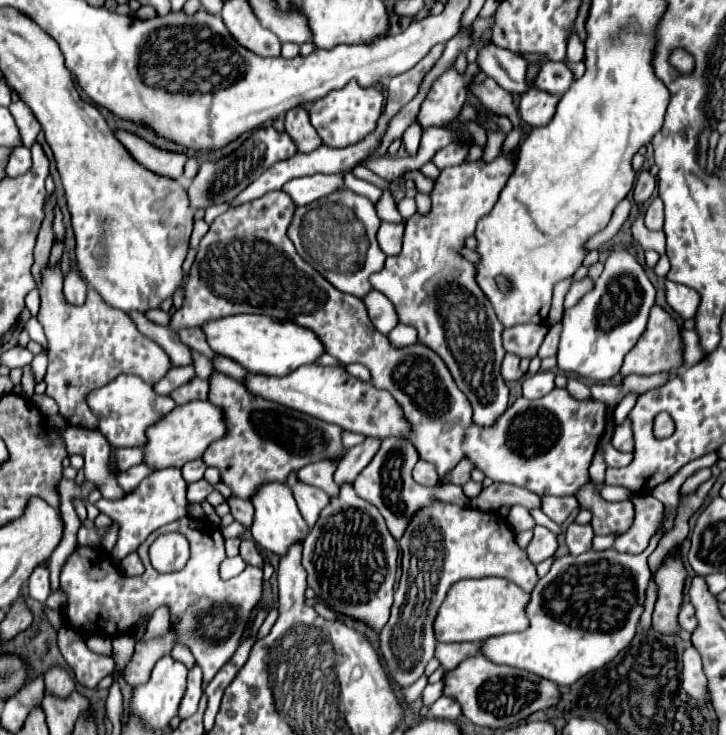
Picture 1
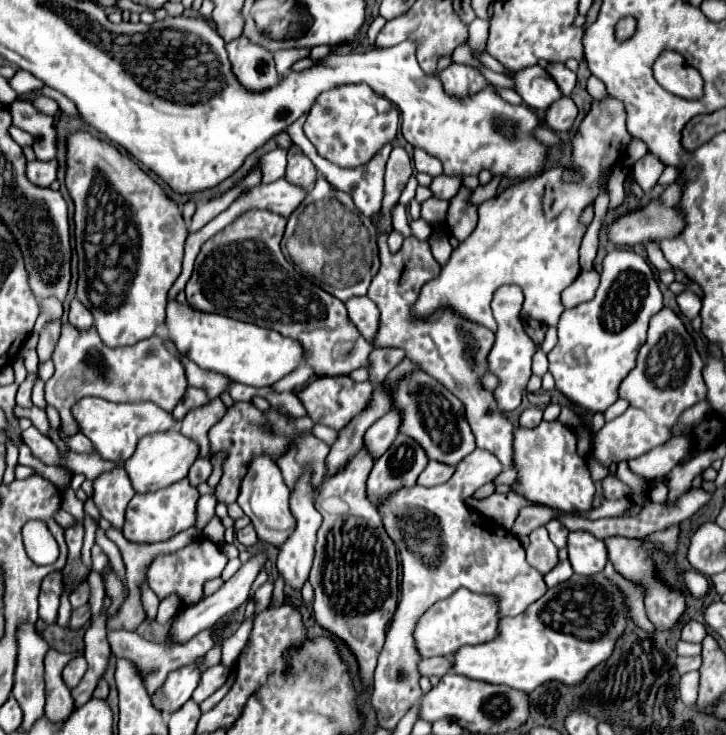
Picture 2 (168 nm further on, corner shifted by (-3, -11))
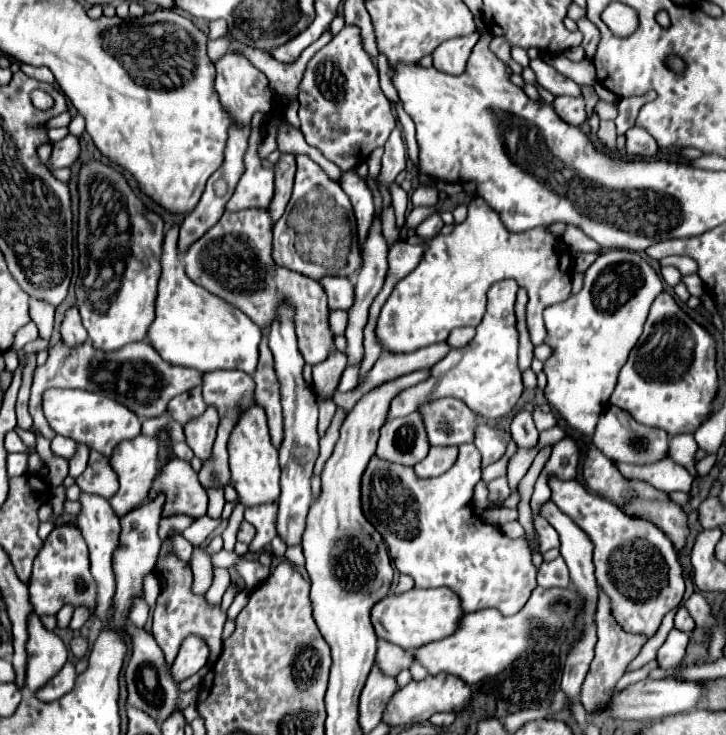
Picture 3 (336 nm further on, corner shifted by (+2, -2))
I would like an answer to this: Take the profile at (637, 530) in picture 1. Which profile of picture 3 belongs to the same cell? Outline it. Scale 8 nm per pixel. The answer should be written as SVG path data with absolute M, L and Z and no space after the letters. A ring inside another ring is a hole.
M599 591L599 611L597 611L597 637L599 641L595 647L595 659L581 685L581 703L585 709L595 707L595 703L599 703L599 699L607 699L607 695L613 695L613 685L625 673L625 667L629 665L629 661L637 657L637 653L647 641L647 637L643 635L627 635L625 631L619 631L619 625L615 623L615 619L611 619L607 597L601 591Z

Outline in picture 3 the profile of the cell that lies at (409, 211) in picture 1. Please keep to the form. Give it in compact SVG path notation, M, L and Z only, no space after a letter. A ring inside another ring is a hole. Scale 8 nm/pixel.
M435 213L435 215L427 217L427 219L417 227L417 235L419 235L419 237L433 239L441 229L443 229L443 221L441 221L441 217Z

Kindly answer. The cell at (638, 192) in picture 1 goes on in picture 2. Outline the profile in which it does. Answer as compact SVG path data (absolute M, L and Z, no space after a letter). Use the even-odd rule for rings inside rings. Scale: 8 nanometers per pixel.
M648 152L642 160L638 160L638 162L634 164L634 178L636 178L638 186L648 194L648 192L652 192L652 188L656 186L656 182L658 182L658 178L660 178L662 170L664 170L664 166Z

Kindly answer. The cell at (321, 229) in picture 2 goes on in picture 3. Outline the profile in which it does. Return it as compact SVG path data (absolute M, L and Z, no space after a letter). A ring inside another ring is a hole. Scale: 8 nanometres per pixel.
M295 155L295 163L297 173L291 201L281 221L273 225L273 261L279 267L297 271L311 279L321 279L323 275L355 275L361 267L361 251L355 239L353 223L343 209L343 205L349 203L341 203L341 197L347 199L347 195L335 191L341 189L341 185L331 181L307 155Z

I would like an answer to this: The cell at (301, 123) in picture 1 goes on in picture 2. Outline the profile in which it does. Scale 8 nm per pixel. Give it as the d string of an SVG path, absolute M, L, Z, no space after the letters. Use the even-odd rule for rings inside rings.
M292 144L288 148L286 180L310 190L310 188L314 188L316 178L318 178L318 172L316 172L316 166L312 164L312 160L308 160L308 156L296 144Z

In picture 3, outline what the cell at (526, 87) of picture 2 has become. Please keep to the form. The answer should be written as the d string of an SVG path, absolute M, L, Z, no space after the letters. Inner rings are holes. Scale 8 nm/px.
M533 59L531 69L537 73L537 81L549 89L553 95L569 95L569 97L581 97L581 87L571 81L569 77L561 75L557 69L553 69L549 63L543 59Z

